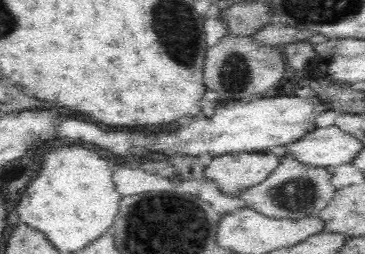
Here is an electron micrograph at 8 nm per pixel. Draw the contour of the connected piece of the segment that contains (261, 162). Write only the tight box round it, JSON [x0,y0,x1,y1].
[203,152,281,197]

